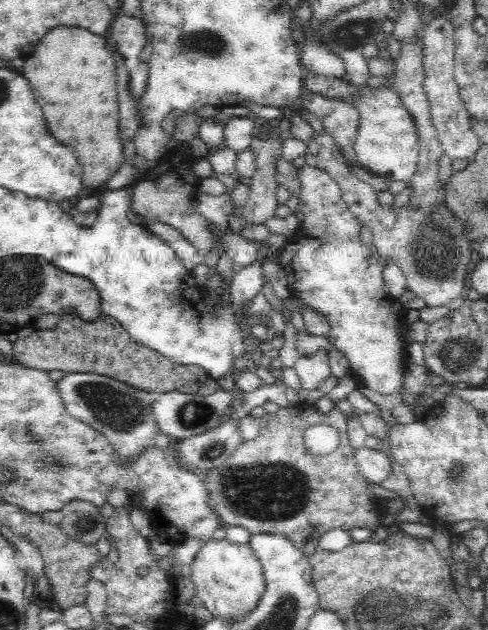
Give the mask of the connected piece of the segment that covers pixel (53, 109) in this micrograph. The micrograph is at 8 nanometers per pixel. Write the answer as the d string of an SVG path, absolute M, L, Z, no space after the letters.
M53 26L43 34L37 46L24 57L23 76L29 78L33 94L43 108L45 122L51 134L69 146L75 146L75 154L80 159L82 177L87 188L97 188L108 182L123 162L123 145L119 138L119 110L117 104L116 62L113 52L107 48L105 34L95 34L81 26Z

